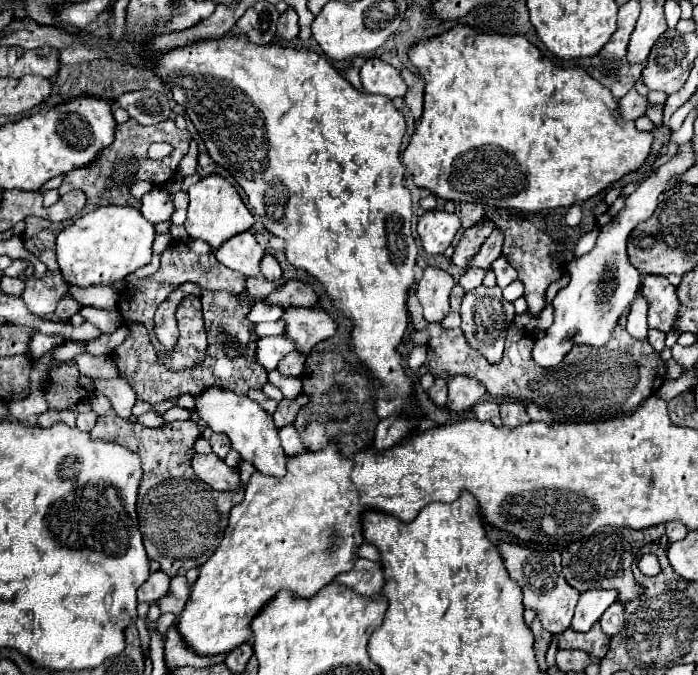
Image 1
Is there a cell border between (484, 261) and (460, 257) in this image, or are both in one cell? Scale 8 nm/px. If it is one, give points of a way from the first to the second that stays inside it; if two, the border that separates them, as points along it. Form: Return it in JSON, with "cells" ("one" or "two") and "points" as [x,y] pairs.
{"cells":"two","points":[[467,268],[466,264],[469,262],[470,256],[473,256],[479,250],[479,247],[483,245],[496,228]]}

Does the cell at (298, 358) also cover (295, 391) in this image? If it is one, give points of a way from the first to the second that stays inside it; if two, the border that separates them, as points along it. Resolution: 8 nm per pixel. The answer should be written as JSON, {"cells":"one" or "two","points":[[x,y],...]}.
{"cells":"two","points":[[277,368],[283,375],[285,375],[285,377],[300,378]]}

